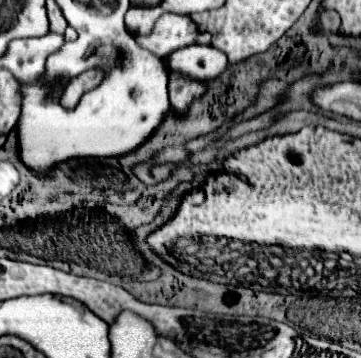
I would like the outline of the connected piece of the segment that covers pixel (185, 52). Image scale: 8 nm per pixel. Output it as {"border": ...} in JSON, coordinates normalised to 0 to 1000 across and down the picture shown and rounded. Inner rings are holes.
{"border":[[[499,134],[460,162],[460,184],[482,201],[587,223],[626,196],[632,162],[598,134]]]}

